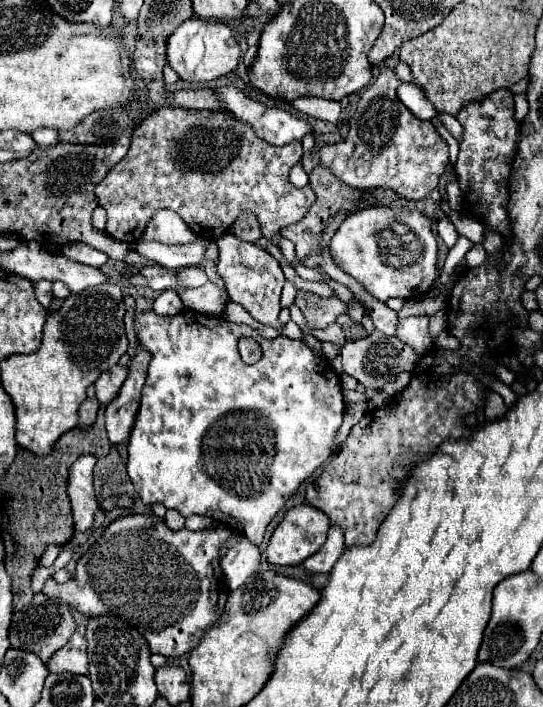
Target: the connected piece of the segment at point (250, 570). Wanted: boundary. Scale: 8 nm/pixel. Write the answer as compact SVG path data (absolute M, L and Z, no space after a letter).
M238 535L238 543L228 549L228 553L222 557L220 567L228 579L230 591L238 589L248 577L256 573L260 565L260 551L254 543L246 541L246 537Z

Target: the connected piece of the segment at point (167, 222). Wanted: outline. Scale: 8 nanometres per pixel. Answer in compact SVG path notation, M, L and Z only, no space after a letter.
M162 209L162 213L154 215L154 221L146 227L144 239L156 239L162 243L194 243L198 237L192 233L188 225L184 225L182 217L174 211Z

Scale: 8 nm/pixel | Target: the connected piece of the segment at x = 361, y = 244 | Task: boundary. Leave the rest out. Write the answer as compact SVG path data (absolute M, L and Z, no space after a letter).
M366 207L342 221L330 239L330 255L374 297L422 297L438 277L438 241L430 227L430 217L418 209Z

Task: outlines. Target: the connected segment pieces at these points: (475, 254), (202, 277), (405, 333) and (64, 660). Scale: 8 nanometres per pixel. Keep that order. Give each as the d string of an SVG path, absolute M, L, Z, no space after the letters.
M478 243L478 245L474 245L468 253L466 253L466 263L468 263L468 267L478 267L480 263L484 263L486 261L486 251L484 251L484 247Z
M190 267L180 271L180 287L202 287L206 283L208 283L208 277L200 267Z
M428 315L406 317L398 321L396 337L406 341L418 355L426 355L432 349L432 339L428 333Z
M74 633L70 641L58 649L50 661L46 663L50 673L78 673L86 675L88 673L88 657L86 657L86 639L80 633Z

